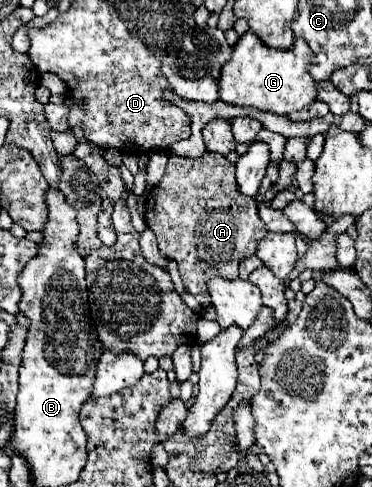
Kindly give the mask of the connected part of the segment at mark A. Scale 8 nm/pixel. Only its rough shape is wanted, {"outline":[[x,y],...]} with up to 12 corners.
{"outline":[[205,151],[169,159],[145,221],[185,289],[267,235],[235,165]]}

